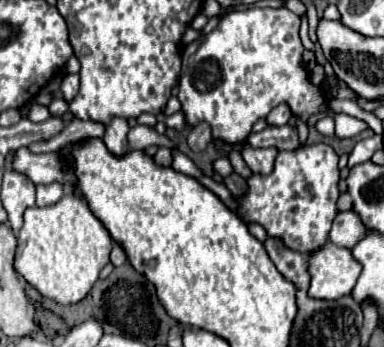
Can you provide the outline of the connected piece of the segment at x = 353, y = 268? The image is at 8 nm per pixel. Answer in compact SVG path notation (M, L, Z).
M327 242L311 256L309 296L317 300L339 300L349 296L361 270L349 248Z

